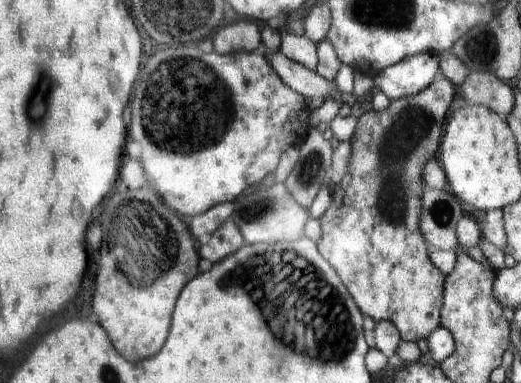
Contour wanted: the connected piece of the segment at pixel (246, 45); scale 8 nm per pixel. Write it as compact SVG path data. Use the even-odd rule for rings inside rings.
M252 21L230 23L214 35L213 51L217 54L256 52L261 49L261 31Z

